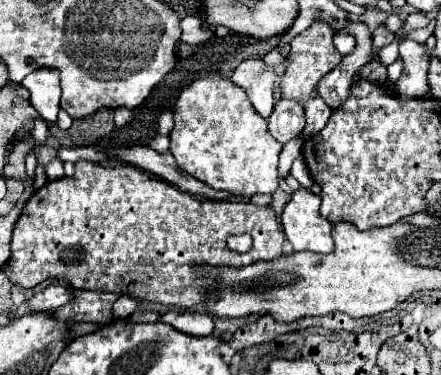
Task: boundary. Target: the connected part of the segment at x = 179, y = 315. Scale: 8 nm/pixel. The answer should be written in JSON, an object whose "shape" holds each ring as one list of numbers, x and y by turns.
{"shape":[[168,311,160,317,160,321,172,325,174,329,188,333,188,335,200,335,208,337,214,331,214,323,210,315,206,313,192,313,192,311]]}

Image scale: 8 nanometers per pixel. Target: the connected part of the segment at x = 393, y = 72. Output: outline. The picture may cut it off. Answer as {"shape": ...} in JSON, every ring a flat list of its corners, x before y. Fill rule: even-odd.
{"shape":[[398,57,394,63,390,63,388,67,388,83,396,83,398,79,400,79,400,75,402,75,402,69,404,69,404,61,402,61,402,57]]}

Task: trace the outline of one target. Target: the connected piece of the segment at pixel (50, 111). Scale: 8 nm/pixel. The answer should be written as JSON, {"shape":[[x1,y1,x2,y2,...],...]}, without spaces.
{"shape":[[52,67,32,71,20,83,30,91,30,103,42,119,54,123,60,111,60,73]]}

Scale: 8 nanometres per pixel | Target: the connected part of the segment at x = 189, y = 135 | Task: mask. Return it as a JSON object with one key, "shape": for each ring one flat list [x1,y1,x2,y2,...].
{"shape":[[212,71,206,77,194,79,188,87,180,91,174,104,174,129,170,133,170,153,174,155,178,167,212,189,230,191,232,195,250,197,254,193,274,193,278,189,278,155,282,145,270,135,268,121,252,109,248,95,242,87,234,85,230,79]]}

